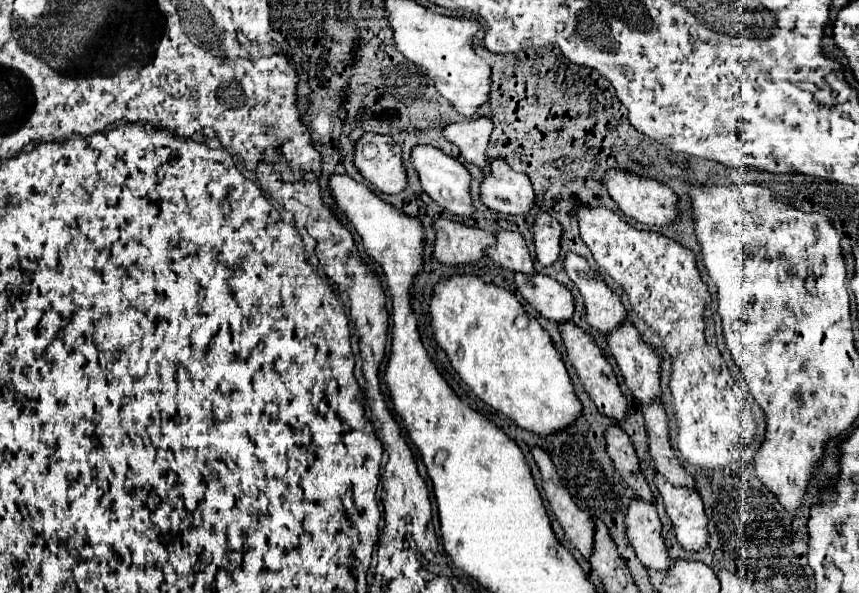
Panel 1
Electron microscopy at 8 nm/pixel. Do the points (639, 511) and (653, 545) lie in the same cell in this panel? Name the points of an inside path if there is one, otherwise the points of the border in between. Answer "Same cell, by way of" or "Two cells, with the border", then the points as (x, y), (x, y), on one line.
Same cell, by way of (650, 537)

